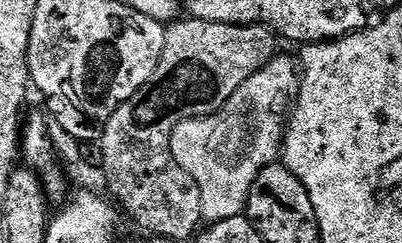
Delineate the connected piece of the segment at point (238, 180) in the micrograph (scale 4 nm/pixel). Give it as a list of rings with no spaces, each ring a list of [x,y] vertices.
[[[284,54],[273,57],[267,66],[263,66],[227,102],[220,110],[210,116],[196,116],[179,122],[171,134],[171,154],[199,186],[201,195],[201,219],[206,225],[223,222],[223,218],[235,218],[246,211],[255,178],[264,168],[278,163],[283,152],[285,130],[290,115],[296,105],[297,95],[301,92],[301,73],[296,59]]]

